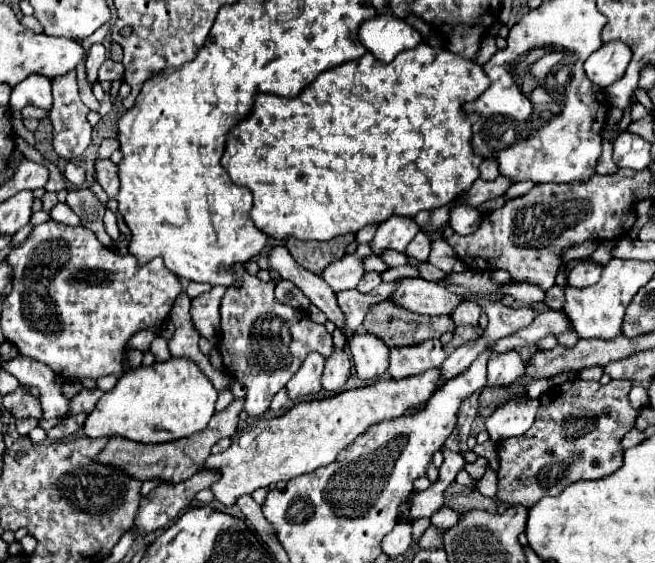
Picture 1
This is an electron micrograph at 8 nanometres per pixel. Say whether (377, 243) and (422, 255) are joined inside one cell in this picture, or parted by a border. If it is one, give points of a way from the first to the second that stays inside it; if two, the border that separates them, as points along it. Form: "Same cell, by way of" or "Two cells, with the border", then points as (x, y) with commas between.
Two cells, with the border (405, 253), (406, 249), (408, 248), (408, 245), (410, 244), (410, 241), (412, 241), (412, 239), (414, 239), (414, 237), (423, 229)

